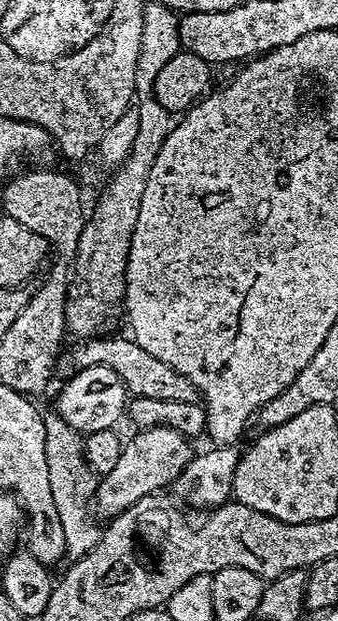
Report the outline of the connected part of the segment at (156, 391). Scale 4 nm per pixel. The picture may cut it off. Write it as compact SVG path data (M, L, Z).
M113 337L110 341L93 341L97 339L89 339L86 345L81 345L73 353L74 366L86 369L92 365L106 365L114 369L119 375L119 379L123 379L126 389L129 390L133 397L146 397L147 399L163 399L164 401L174 401L175 403L194 403L195 390L193 384L183 375L179 375L173 367L167 367L167 363L163 363L159 359L155 359L155 355L150 355L148 351L143 351L143 347L139 347L139 343L125 337Z

